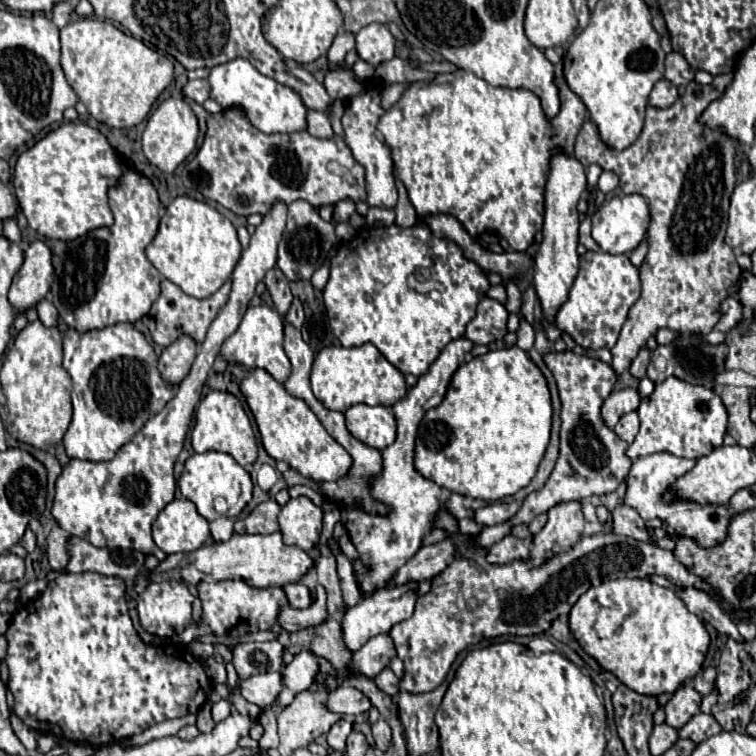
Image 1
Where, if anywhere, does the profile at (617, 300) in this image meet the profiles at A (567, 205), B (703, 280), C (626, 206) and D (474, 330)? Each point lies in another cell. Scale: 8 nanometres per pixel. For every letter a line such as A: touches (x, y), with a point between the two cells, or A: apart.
A: touches (569, 290)
B: touches (630, 307)
C: touches (613, 254)
D: apart

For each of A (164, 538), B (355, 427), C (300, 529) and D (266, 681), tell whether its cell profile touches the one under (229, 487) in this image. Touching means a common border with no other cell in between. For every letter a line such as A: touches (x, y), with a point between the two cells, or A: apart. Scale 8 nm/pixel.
A: touches (195, 507)
B: apart
C: apart
D: apart

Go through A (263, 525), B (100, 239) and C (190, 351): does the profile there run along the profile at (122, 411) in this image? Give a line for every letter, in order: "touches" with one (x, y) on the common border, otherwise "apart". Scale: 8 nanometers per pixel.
A: apart
B: touches (102, 327)
C: touches (162, 375)

